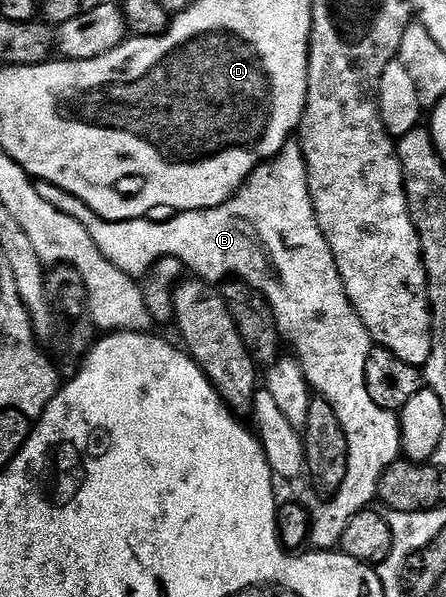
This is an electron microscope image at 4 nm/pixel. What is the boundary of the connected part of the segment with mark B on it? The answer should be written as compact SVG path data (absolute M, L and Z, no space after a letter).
M291 137L278 155L255 168L246 178L245 185L238 190L238 194L224 201L224 205L216 205L207 211L183 211L170 217L167 223L153 223L155 220L150 217L113 223L92 213L92 209L88 209L84 201L72 197L72 193L64 193L64 189L56 185L39 182L38 192L40 197L44 197L44 201L48 201L48 205L56 205L56 209L76 217L76 221L80 221L80 225L88 229L92 241L96 241L100 253L124 273L135 277L145 276L147 269L155 261L171 255L182 262L187 272L205 279L211 285L237 277L262 292L274 311L278 331L288 347L294 350L291 351L293 358L302 367L306 382L321 398L330 402L332 409L336 409L336 417L340 417L340 425L348 441L348 473L344 481L329 496L330 504L327 507L309 508L309 546L315 551L335 550L341 544L344 529L348 529L348 521L352 521L356 513L367 510L373 504L370 502L378 499L382 474L392 464L399 462L402 455L402 424L395 412L380 409L380 405L376 405L376 401L368 397L364 365L368 361L372 340L364 321L360 321L356 309L350 304L332 249L324 233L318 229L318 215L310 200L308 169L302 144L297 138Z

